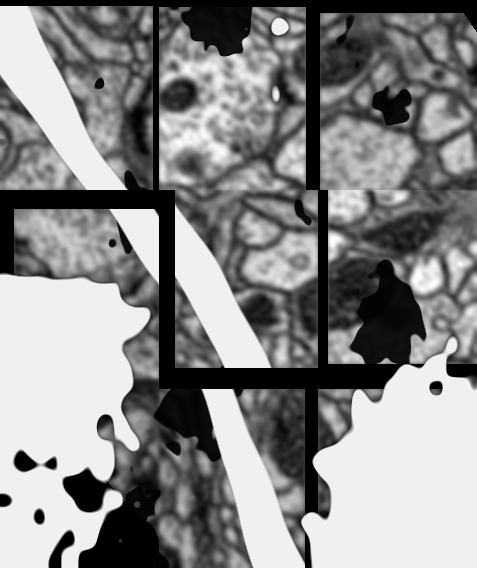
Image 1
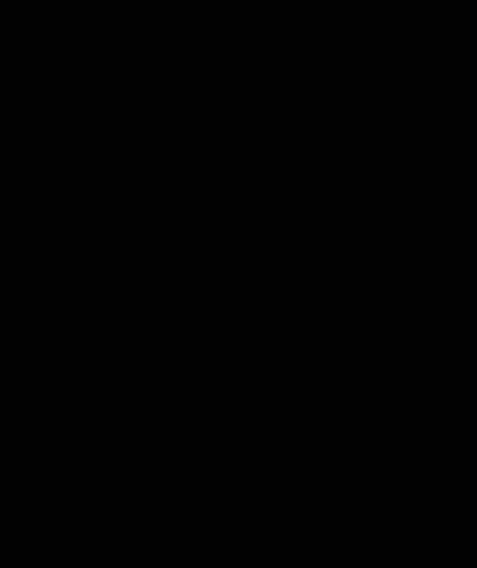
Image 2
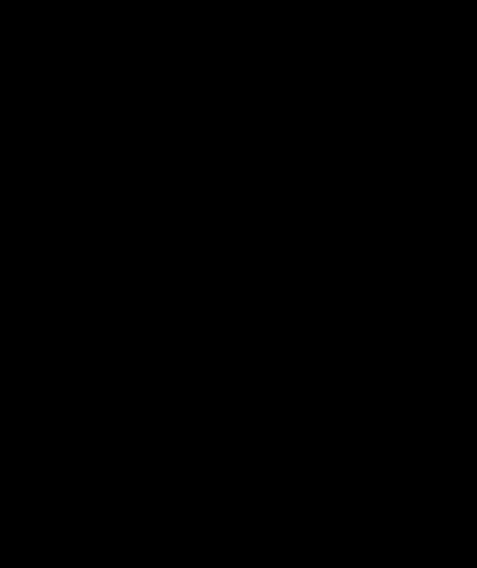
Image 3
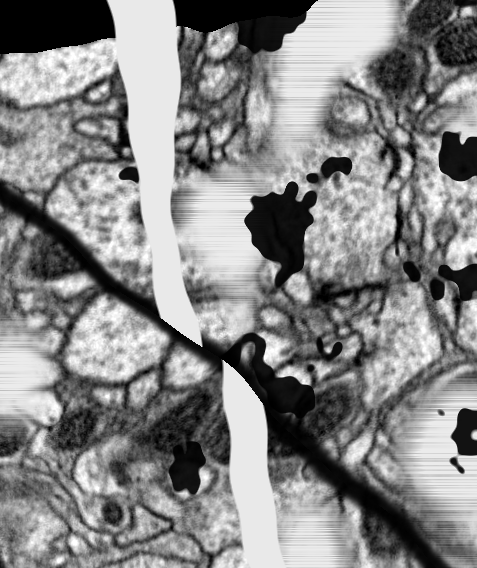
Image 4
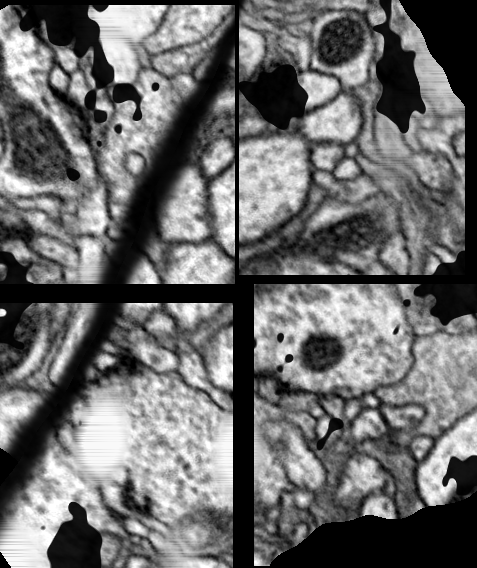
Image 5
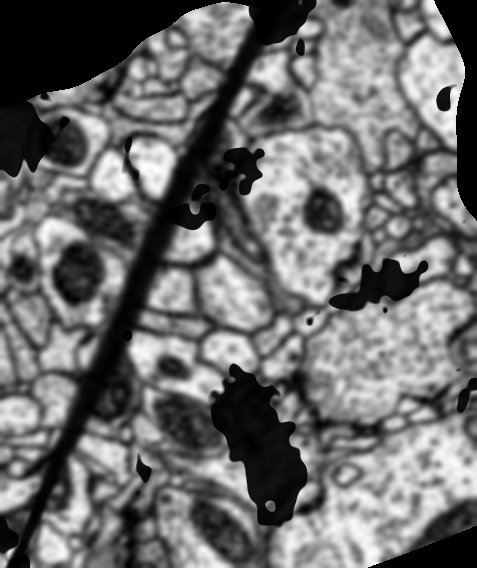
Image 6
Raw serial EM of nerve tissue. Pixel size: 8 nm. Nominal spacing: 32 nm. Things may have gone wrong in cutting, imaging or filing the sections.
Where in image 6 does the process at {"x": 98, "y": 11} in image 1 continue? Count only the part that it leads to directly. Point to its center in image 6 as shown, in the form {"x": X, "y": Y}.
{"x": 453, "y": 200}

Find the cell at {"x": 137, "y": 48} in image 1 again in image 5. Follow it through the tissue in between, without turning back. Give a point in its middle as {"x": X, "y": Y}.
{"x": 331, "y": 404}

